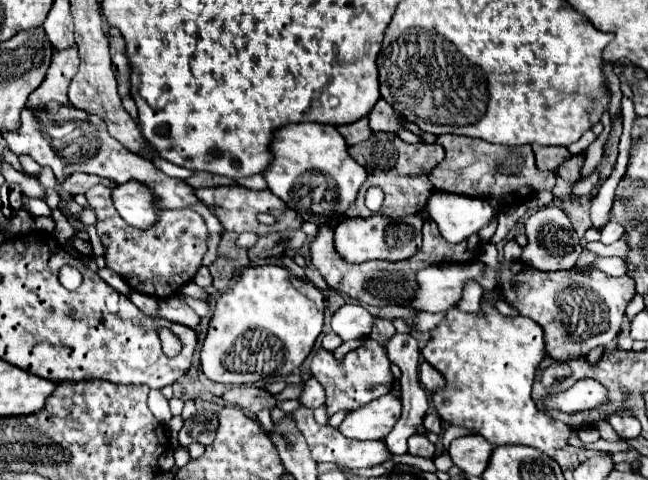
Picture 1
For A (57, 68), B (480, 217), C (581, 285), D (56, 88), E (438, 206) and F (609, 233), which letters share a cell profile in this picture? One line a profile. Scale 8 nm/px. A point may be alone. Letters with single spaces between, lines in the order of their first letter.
A D
B E
C
F

